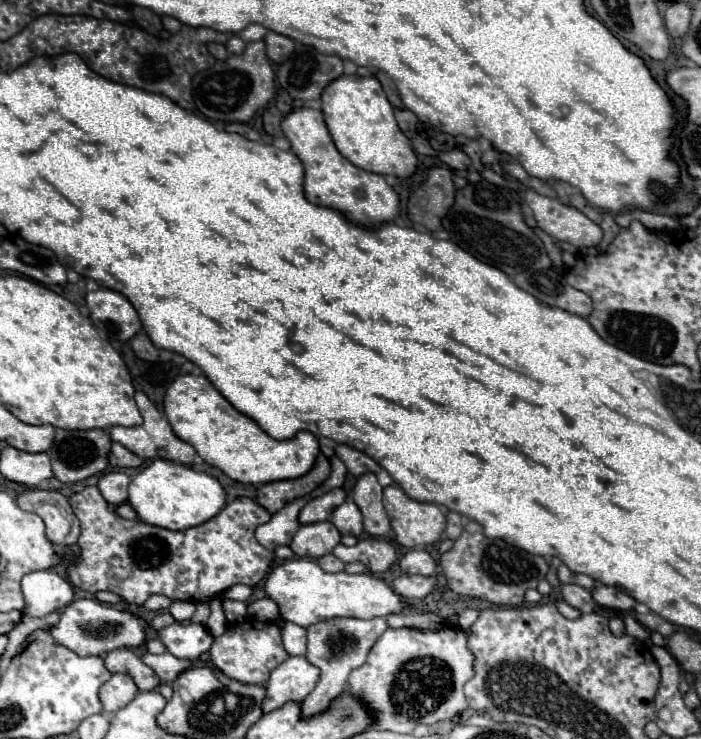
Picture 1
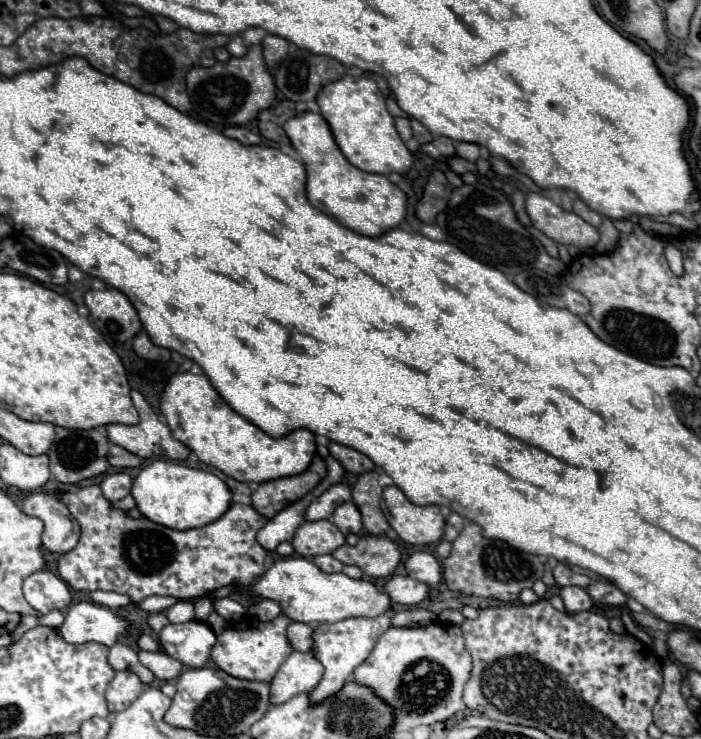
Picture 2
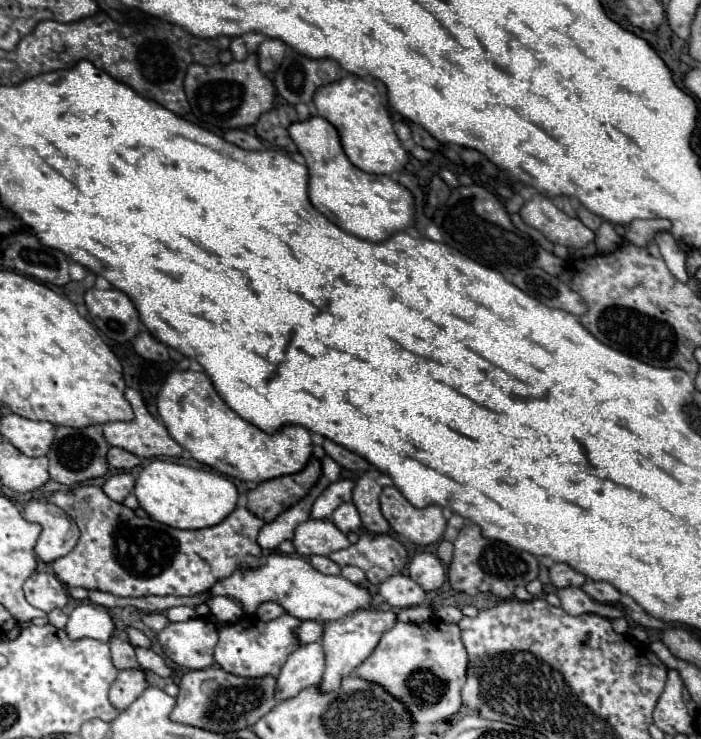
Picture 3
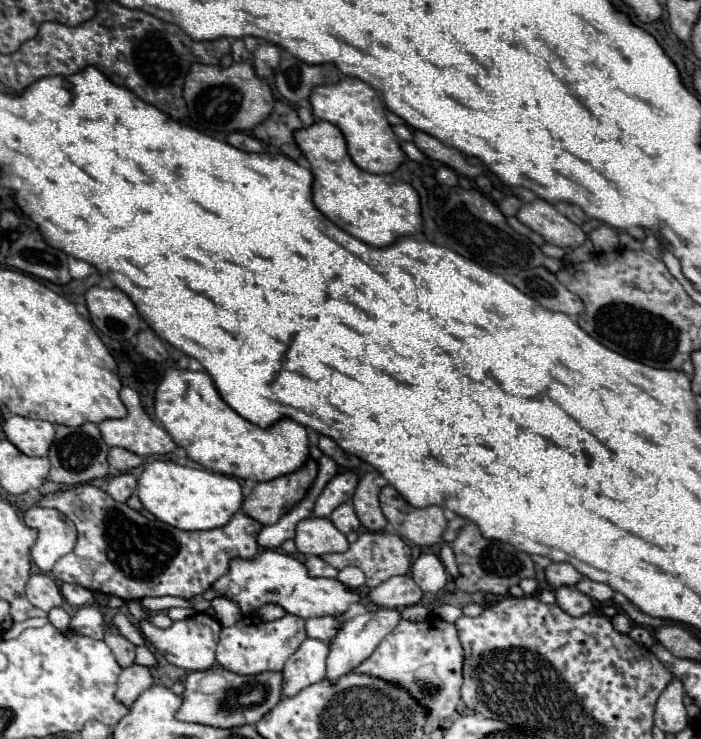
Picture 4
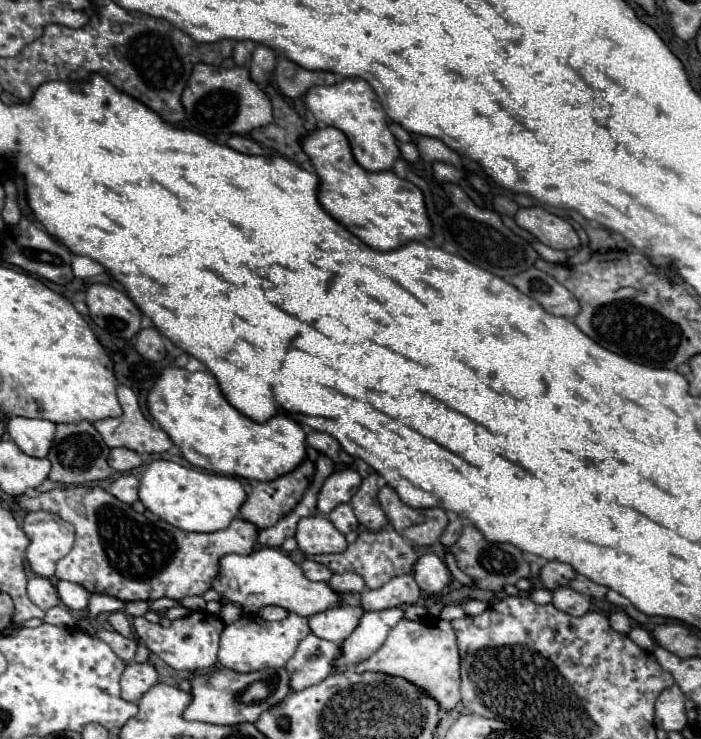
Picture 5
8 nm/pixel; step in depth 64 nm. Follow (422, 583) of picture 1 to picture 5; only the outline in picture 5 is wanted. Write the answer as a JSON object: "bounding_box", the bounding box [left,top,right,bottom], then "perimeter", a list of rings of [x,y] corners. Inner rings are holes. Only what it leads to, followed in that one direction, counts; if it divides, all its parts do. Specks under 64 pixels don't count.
{"bounding_box":[360,574,420,612],"perimeter":[[[404,574],[392,578],[382,588],[364,590],[360,596],[360,606],[364,612],[380,612],[394,606],[414,604],[420,598],[420,588],[412,574]]]}

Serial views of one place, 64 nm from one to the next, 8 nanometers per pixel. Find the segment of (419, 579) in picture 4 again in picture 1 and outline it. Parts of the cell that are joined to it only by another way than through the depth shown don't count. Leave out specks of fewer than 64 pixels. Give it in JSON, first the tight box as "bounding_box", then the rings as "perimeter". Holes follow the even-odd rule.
{"bounding_box":[400,550,438,576],"perimeter":[[[410,550],[402,556],[400,568],[404,574],[418,574],[418,576],[436,576],[438,566],[434,558],[426,550]]]}

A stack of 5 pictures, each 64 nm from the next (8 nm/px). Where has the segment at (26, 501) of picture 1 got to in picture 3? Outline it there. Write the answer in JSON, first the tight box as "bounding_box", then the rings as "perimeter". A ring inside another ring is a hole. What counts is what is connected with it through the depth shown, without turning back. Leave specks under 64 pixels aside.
{"bounding_box":[24,500,80,564],"perimeter":[[[46,500],[28,502],[24,506],[24,518],[42,526],[34,552],[44,564],[52,564],[56,558],[68,554],[80,538],[80,532],[76,532],[68,514]]]}

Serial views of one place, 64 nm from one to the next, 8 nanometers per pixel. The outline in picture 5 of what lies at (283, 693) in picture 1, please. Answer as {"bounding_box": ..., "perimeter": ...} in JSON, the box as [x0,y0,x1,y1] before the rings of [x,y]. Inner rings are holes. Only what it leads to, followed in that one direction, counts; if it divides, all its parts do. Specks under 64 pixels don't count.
{"bounding_box":[286,634,342,692],"perimeter":[[[308,634],[298,644],[298,650],[292,656],[292,660],[286,664],[286,670],[292,674],[290,678],[292,690],[298,692],[308,686],[320,684],[326,676],[330,676],[336,670],[334,660],[340,656],[342,656],[340,644]]]}

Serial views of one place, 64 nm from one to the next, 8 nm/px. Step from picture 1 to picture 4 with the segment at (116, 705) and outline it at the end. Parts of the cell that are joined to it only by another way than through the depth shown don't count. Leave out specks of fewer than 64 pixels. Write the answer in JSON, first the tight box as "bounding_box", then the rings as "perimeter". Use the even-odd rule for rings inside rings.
{"bounding_box":[116,664,154,706],"perimeter":[[[132,664],[130,668],[124,668],[120,678],[118,678],[118,690],[116,690],[116,700],[132,706],[136,702],[136,698],[148,690],[154,684],[154,678],[150,674],[150,668],[140,666],[140,664]]]}

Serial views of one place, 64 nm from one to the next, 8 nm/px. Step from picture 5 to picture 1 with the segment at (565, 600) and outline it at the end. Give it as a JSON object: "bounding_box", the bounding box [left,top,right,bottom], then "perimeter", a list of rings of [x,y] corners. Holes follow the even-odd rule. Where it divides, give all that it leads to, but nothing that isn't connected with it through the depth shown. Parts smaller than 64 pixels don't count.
{"bounding_box":[562,584,592,610],"perimeter":[[[566,584],[562,586],[562,598],[576,610],[584,610],[590,602],[592,602],[592,596],[590,596],[590,590],[586,588],[580,588],[576,584]]]}

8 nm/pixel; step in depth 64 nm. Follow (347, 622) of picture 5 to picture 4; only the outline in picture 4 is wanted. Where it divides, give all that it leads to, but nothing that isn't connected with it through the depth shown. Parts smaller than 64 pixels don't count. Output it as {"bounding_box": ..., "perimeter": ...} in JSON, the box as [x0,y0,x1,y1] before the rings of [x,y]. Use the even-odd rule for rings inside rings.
{"bounding_box":[306,614,344,640],"perimeter":[[[334,614],[334,616],[316,616],[316,618],[308,618],[306,620],[306,634],[310,638],[318,638],[318,640],[332,640],[332,636],[336,636],[336,632],[340,630],[340,618],[344,614]]]}

